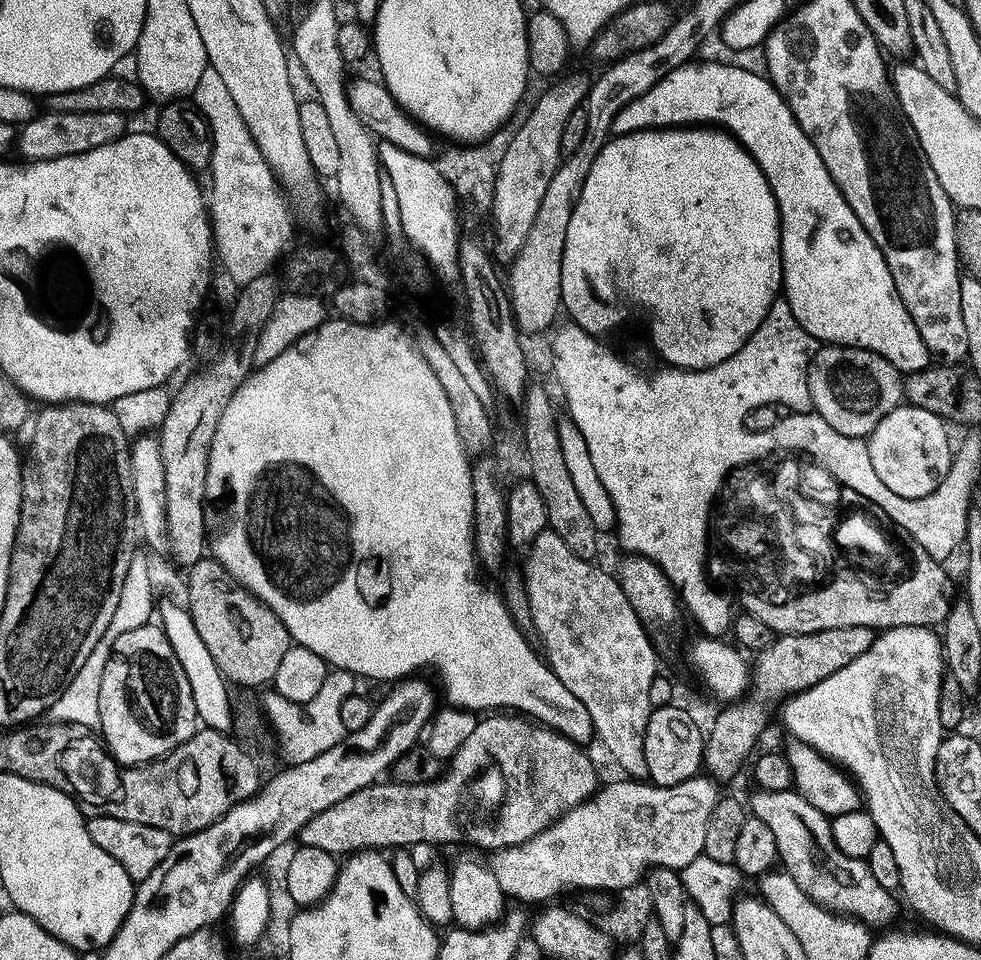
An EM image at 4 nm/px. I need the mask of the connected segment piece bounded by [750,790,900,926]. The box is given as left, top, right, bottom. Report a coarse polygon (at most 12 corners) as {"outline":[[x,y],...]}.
{"outline":[[753,791],[783,871],[867,926],[900,908],[832,820],[791,792]]}

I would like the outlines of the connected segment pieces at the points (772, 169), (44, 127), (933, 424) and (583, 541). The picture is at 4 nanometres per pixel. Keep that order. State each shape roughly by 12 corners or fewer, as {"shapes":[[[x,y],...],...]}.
{"shapes":[[[693,62],[613,137],[719,126],[780,211],[782,292],[824,346],[930,353],[767,75]],[[45,111],[18,132],[25,161],[57,160],[129,135],[129,117]],[[894,410],[867,441],[898,498],[925,500],[950,474],[949,425]],[[536,396],[524,424],[547,527],[595,561],[602,535],[570,478],[558,415]]]}

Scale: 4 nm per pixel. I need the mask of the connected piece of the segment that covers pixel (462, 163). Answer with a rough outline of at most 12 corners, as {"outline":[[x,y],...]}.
{"outline":[[529,87],[504,128],[433,159],[478,210],[494,207],[499,168],[543,89]]}

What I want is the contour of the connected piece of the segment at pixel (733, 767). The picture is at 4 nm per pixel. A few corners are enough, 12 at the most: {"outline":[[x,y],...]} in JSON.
{"outline":[[866,626],[773,639],[750,698],[712,724],[707,775],[728,784],[753,759],[768,704],[858,662]]}

